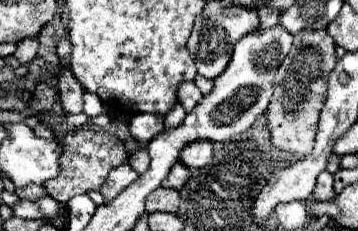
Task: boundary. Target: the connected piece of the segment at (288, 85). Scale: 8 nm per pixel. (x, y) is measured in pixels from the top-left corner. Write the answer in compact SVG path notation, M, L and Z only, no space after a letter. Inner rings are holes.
M303 29L295 35L293 47L289 55L283 59L277 75L275 75L275 93L267 107L267 125L271 131L273 143L293 153L293 159L303 159L313 149L313 139L317 133L317 119L321 115L321 107L325 105L327 77L337 63L335 41L327 31Z

